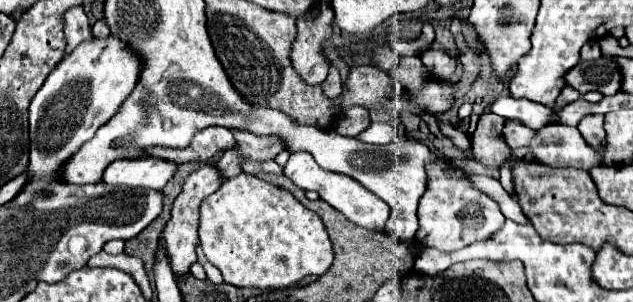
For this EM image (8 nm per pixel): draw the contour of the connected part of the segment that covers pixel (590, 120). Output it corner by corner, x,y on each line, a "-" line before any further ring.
588,115
580,121
578,125
580,133
584,135
584,139
588,141
590,147
596,147
596,151
600,151
600,147
604,147
604,139
606,139
606,131
604,131
604,115

